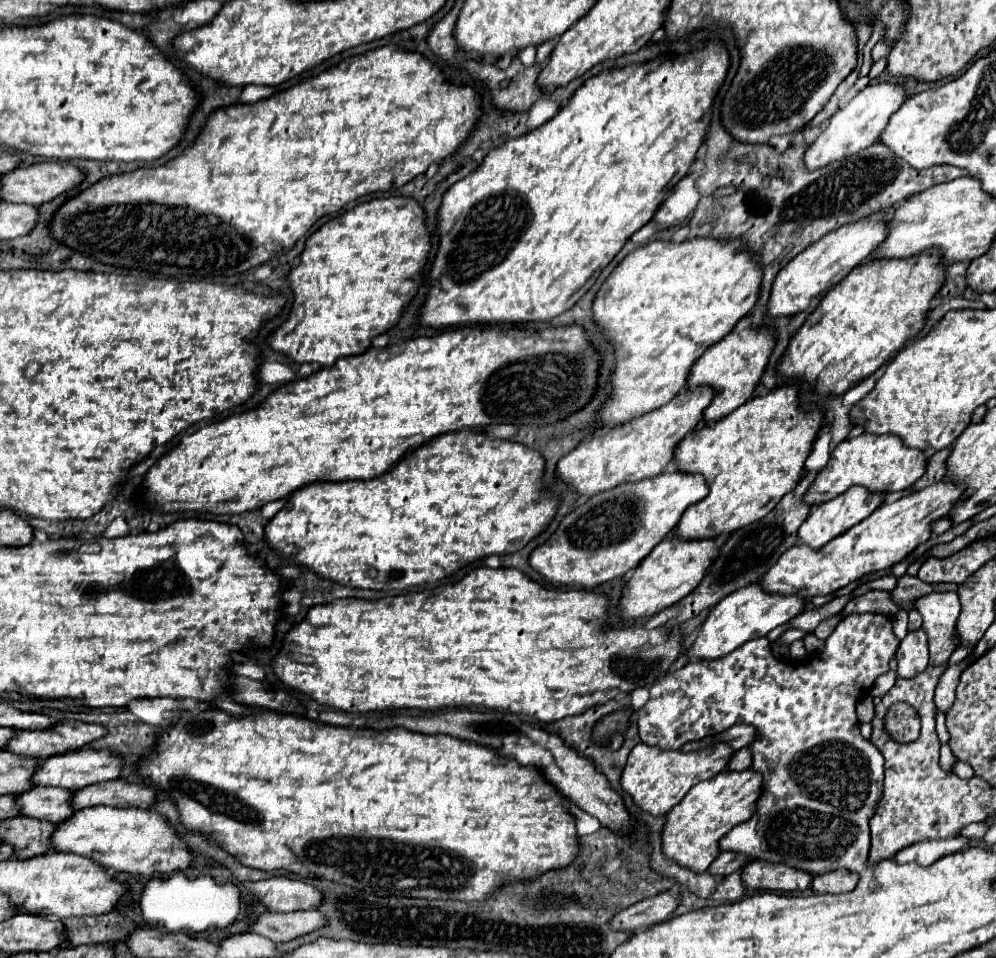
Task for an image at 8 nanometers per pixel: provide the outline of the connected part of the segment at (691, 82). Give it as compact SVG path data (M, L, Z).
M717 40L709 42L701 52L691 52L685 56L685 60L675 62L645 62L645 64L633 64L621 70L603 72L599 76L589 78L569 100L559 108L559 112L547 120L543 126L535 128L533 132L523 134L521 138L509 140L503 146L491 150L485 156L485 162L481 162L471 174L467 174L463 180L455 182L441 200L439 212L437 212L437 228L439 228L439 248L435 252L435 258L431 262L431 268L427 272L429 290L425 296L425 302L417 314L417 322L421 326L429 328L449 328L457 324L483 324L483 322L539 322L539 320L551 320L565 310L569 310L593 284L587 284L587 280L599 270L605 268L615 254L623 248L623 244L631 238L635 230L645 226L655 210L661 206L665 198L665 188L677 184L689 170L691 162L695 160L695 154L699 146L703 144L705 130L711 120L711 106L713 98L719 90L719 86L725 80L729 68L729 54L727 50L717 44Z

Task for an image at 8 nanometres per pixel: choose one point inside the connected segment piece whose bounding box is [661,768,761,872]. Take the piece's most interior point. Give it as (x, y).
(692, 829)

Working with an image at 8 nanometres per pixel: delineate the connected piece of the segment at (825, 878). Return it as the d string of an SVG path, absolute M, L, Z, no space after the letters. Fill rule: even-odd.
M837 870L837 872L815 876L811 888L817 894L843 894L843 892L851 892L857 886L857 882L859 882L857 872Z

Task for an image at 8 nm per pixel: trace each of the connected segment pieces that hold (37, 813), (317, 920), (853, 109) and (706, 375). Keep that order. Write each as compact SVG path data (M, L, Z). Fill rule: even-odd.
M33 786L29 792L17 794L17 808L27 818L47 820L53 824L59 824L65 816L73 814L73 808L69 806L71 790L63 788L45 788L45 786Z
M301 910L301 912L265 912L253 924L251 932L261 934L273 942L287 942L325 924L325 916L317 910Z
M869 84L867 88L863 88L857 96L853 96L853 100L841 108L839 112L835 112L829 118L829 126L819 134L819 138L815 142L811 142L805 150L805 168L807 170L817 170L817 168L825 168L831 162L843 160L845 156L857 154L865 148L869 148L871 144L877 142L879 134L885 130L889 118L893 112L897 112L897 108L903 104L905 100L905 90L901 86L895 84Z
M747 328L741 332L727 334L723 340L719 340L711 348L707 348L699 360L695 360L695 364L691 366L689 376L687 376L687 386L695 388L695 386L703 384L703 386L715 388L715 396L713 396L711 404L703 410L703 420L707 424L721 420L723 416L737 410L741 404L745 404L753 396L753 390L769 362L769 354L771 354L773 346L775 346L773 332Z

